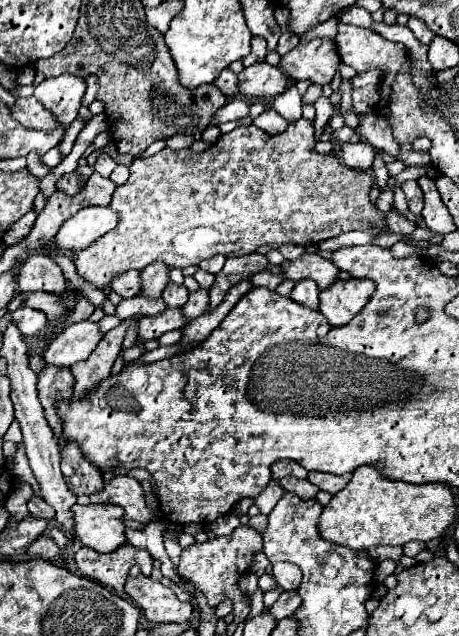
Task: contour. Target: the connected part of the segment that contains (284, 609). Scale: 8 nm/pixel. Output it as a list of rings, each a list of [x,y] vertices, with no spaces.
[[[283,592],[270,609],[270,612],[277,620],[281,620],[291,616],[301,603],[302,599],[300,596],[288,595],[287,592]]]

